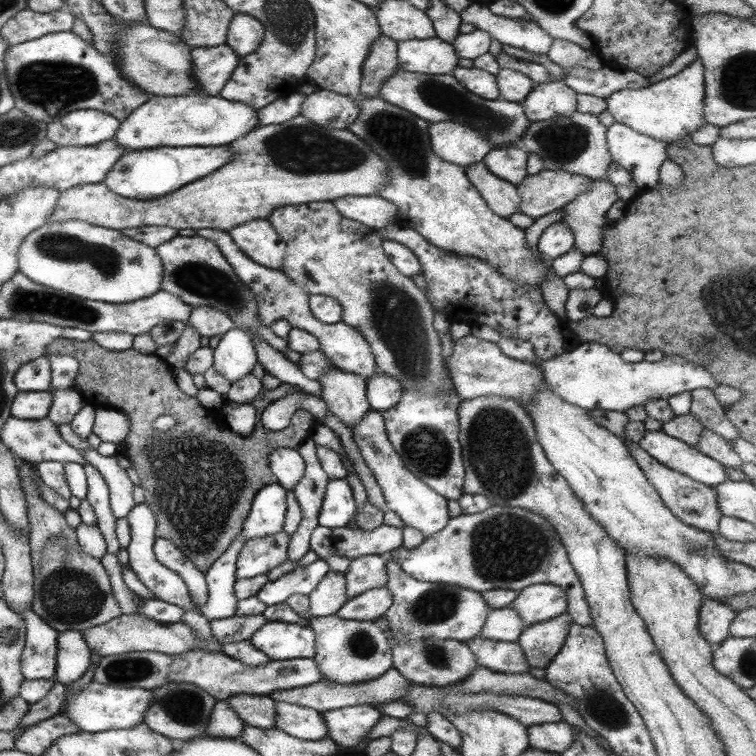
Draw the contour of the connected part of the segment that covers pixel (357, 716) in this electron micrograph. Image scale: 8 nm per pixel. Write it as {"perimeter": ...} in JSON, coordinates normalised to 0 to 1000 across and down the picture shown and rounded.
{"perimeter":[[[485,931],[423,943],[425,952],[433,966],[433,975],[456,992],[483,980],[488,964],[505,947],[507,944],[496,939],[493,934]]]}

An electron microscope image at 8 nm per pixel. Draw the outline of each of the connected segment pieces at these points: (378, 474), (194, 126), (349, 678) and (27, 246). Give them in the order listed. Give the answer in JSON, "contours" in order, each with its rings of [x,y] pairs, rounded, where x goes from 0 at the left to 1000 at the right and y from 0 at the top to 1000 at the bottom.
{"contours":[[[[487,541],[478,550],[478,556],[467,561],[467,565],[464,567],[467,586],[472,589],[472,597],[478,599],[483,616],[493,626],[496,639],[504,647],[513,675],[525,679],[534,696],[549,698],[560,706],[561,712],[581,704],[595,687],[591,679],[591,660],[570,648],[545,624],[541,624],[540,619],[536,619],[533,610],[512,581],[503,545]]],[[[271,122],[237,127],[205,127],[177,143],[157,163],[149,188],[169,200],[205,194],[286,194],[298,193],[340,168],[340,146],[327,138],[306,135]]],[[[437,812],[407,819],[415,840],[414,877],[427,899],[446,905],[483,903],[519,884],[519,866],[509,839],[493,821],[456,820]]],[[[107,291],[61,294],[36,310],[22,332],[22,352],[24,358],[46,376],[139,402],[169,402],[201,392],[212,384],[216,366],[216,349],[202,327],[169,315],[159,306]]]]}

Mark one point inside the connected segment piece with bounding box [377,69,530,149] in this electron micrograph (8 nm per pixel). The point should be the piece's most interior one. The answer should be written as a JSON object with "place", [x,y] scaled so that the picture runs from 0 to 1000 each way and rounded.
{"place":[574,130]}

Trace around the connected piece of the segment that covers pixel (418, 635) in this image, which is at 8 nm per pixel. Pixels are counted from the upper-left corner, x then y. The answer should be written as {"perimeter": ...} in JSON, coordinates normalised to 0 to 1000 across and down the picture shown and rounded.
{"perimeter":[[[507,731],[511,741],[512,782],[517,784],[517,799],[508,810],[511,825],[522,845],[538,848],[573,844],[574,847],[602,847],[615,851],[635,835],[648,804],[635,783],[607,778],[604,772],[567,771],[545,766],[530,755],[528,745]]]}

